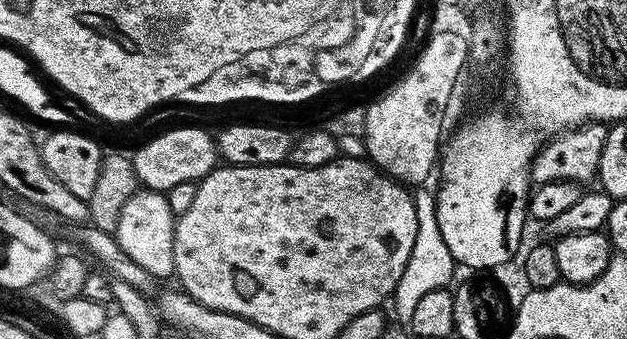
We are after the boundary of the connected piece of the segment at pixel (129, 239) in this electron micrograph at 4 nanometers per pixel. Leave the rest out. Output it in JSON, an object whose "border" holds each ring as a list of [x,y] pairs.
{"border":[[[147,189],[137,190],[126,205],[122,205],[122,217],[118,217],[115,229],[116,240],[120,242],[121,249],[142,269],[150,273],[159,281],[164,281],[167,275],[175,272],[174,265],[174,229],[177,216],[173,215],[168,204],[167,194]]]}

